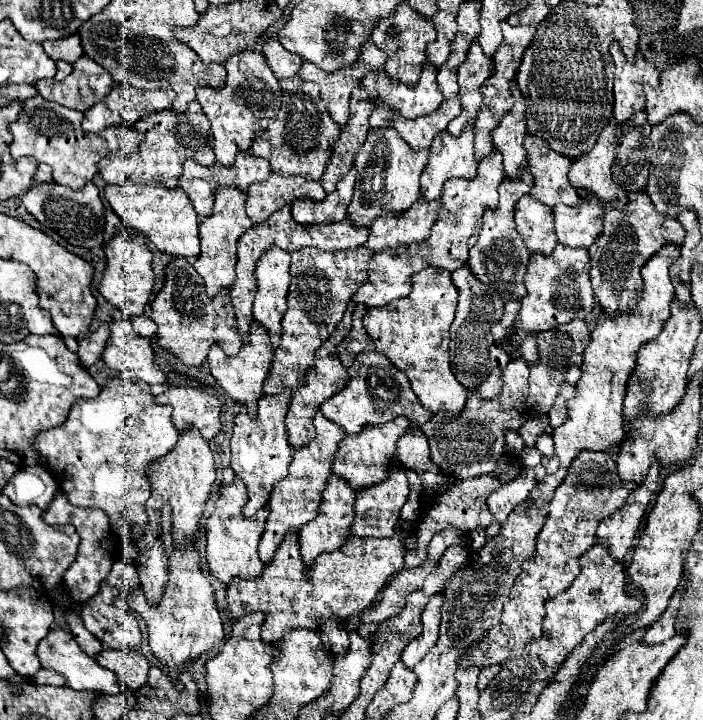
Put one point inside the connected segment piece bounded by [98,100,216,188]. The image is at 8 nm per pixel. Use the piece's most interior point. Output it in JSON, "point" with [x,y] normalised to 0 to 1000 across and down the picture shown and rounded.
{"point":[243,190]}

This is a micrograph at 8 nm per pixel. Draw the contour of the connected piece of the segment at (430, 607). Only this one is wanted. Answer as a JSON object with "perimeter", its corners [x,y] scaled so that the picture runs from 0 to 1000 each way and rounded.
{"perimeter":[[[620,822],[612,828],[603,850],[600,850],[600,869],[606,881],[606,872],[623,872],[626,869],[626,842],[629,842],[629,825],[632,822]]]}

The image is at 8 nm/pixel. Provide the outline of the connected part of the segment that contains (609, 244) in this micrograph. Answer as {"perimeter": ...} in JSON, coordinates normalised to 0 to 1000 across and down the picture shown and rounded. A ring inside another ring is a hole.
{"perimeter":[[[899,267],[893,272],[893,281],[888,289],[873,289],[871,283],[859,286],[859,319],[851,333],[836,344],[842,372],[839,372],[839,389],[845,397],[845,408],[851,414],[851,422],[865,436],[885,436],[905,428],[905,417],[913,406],[913,389],[910,389],[910,372],[916,364],[939,347],[945,339],[970,339],[976,319],[964,308],[964,303],[942,300],[925,283],[925,272],[919,267]]]}

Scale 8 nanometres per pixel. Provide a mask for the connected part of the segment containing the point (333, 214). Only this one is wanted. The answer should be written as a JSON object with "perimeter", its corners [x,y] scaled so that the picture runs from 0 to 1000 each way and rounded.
{"perimeter":[[[504,231],[486,250],[478,256],[478,264],[469,267],[461,278],[424,278],[424,283],[415,283],[415,300],[427,311],[444,311],[444,308],[484,308],[492,300],[492,289],[501,275],[501,258],[506,250]]]}

